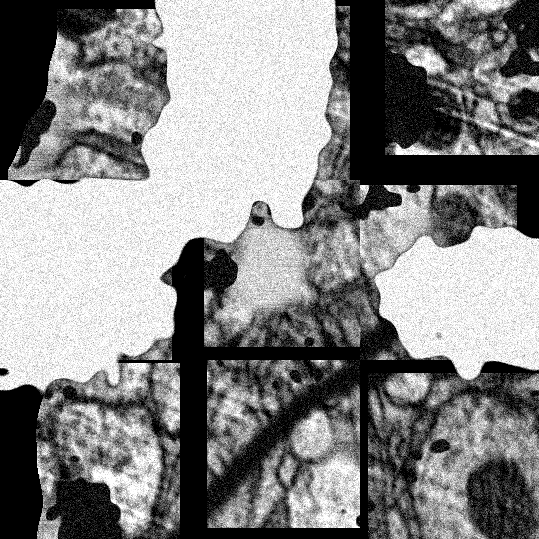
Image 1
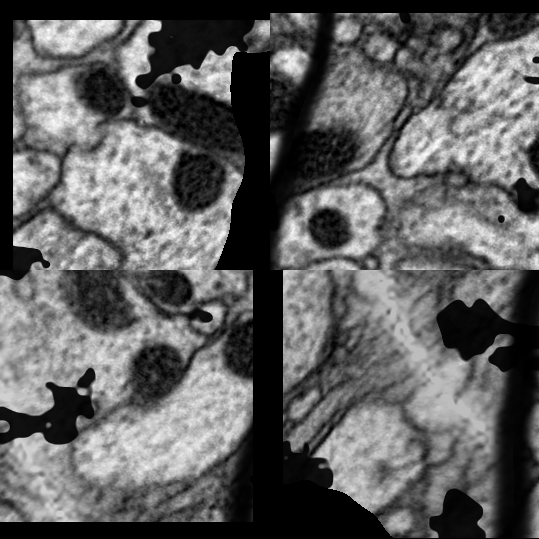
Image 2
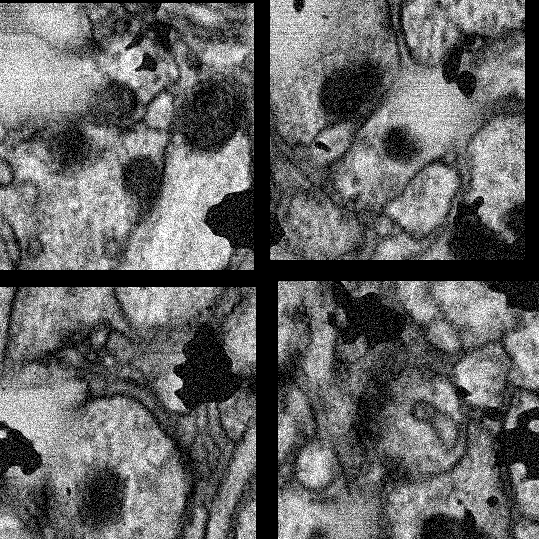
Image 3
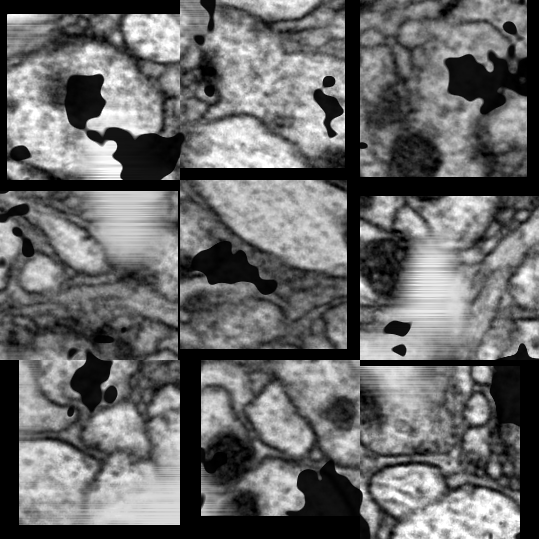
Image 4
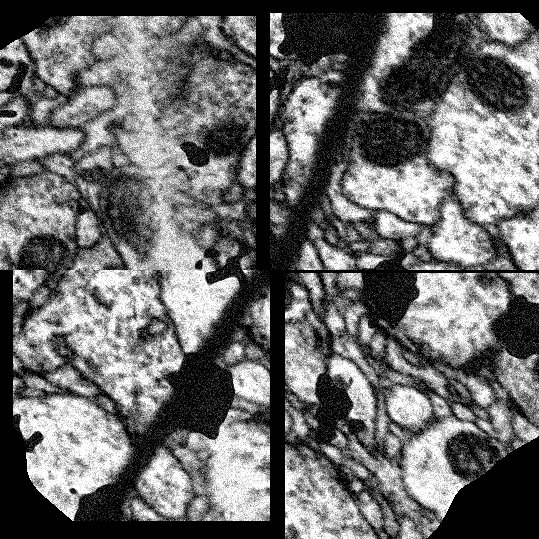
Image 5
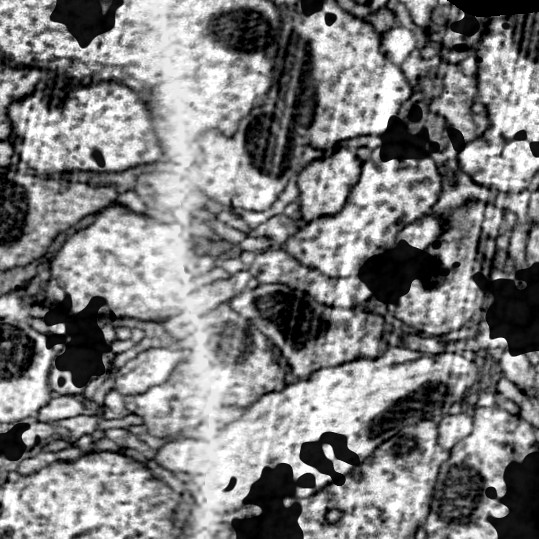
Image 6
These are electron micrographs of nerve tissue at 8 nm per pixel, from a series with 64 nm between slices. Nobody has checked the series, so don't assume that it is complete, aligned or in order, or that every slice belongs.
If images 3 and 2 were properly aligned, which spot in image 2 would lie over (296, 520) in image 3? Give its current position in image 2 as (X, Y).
(370, 443)

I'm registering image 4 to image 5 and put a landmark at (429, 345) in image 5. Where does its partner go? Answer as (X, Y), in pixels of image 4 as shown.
(53, 334)

